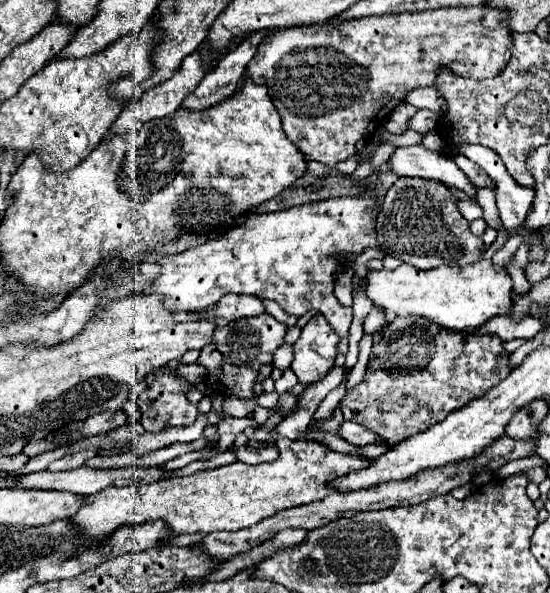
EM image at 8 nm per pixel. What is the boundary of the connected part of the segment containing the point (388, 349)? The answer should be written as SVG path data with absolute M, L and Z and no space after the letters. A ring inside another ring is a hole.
M412 316L394 318L382 330L382 338L372 346L364 380L346 392L340 410L344 420L368 428L388 444L398 444L428 430L452 410L488 392L492 384L510 372L510 354L498 336L466 336L448 328L444 330L426 318ZM476 338L480 338L480 352L476 352Z

